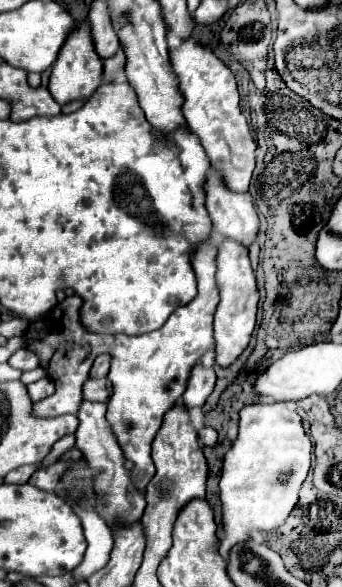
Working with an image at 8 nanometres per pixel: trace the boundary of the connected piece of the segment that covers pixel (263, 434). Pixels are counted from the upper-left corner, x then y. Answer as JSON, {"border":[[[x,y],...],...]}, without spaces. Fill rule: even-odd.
{"border":[[[287,402],[249,404],[241,410],[239,436],[225,454],[221,472],[221,504],[225,538],[219,544],[227,560],[229,550],[249,538],[253,530],[273,530],[285,522],[293,510],[299,488],[311,462],[311,440],[303,430],[301,416]]]}

